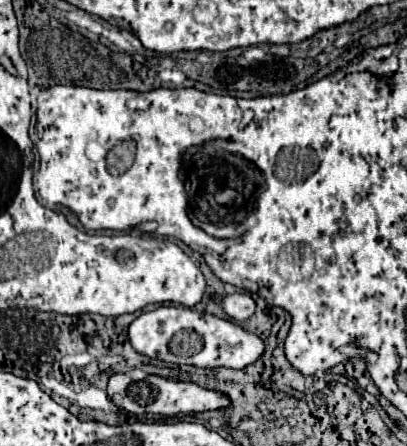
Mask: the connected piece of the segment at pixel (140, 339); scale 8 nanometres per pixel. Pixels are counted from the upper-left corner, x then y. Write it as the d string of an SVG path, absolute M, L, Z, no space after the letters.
M162 305L138 315L128 325L128 341L138 353L146 357L206 369L214 367L244 369L264 353L264 343L250 331L238 327L236 323L218 319L210 313L198 313L188 307L172 307L172 305L170 307Z

